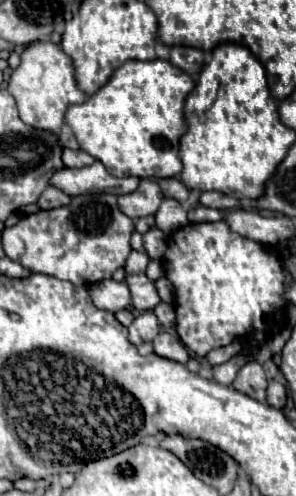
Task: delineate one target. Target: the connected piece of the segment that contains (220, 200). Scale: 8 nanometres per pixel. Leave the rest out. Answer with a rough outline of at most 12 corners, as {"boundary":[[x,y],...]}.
{"boundary":[[202,192],[200,204],[230,210],[238,200],[220,192]]}

